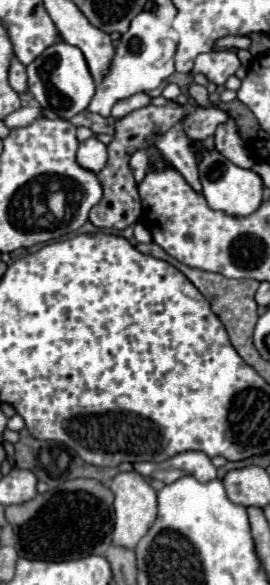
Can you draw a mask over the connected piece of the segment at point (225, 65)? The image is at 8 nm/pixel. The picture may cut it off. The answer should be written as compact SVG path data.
M228 49L228 51L210 51L210 53L200 53L196 57L192 73L194 75L204 73L216 85L224 85L226 79L230 75L234 75L238 67L240 67L240 59L232 49Z

